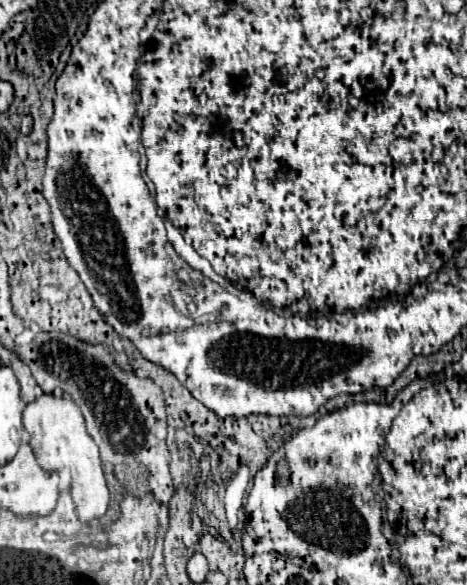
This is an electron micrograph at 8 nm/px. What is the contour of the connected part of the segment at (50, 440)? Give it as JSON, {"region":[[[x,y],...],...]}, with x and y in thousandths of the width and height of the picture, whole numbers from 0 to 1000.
{"region":[[[90,674],[77,684],[56,691],[47,725],[51,725],[56,738],[64,742],[64,762],[73,766],[73,776],[94,803],[116,807],[137,797],[150,800],[150,807],[154,807],[150,841],[163,858],[171,889],[193,889],[193,885],[218,882],[231,872],[236,841],[227,834],[227,821],[218,810],[210,762],[201,759],[197,745],[184,738],[180,711],[171,704],[167,691],[158,691],[158,684],[146,674],[133,674],[133,677]]]}

